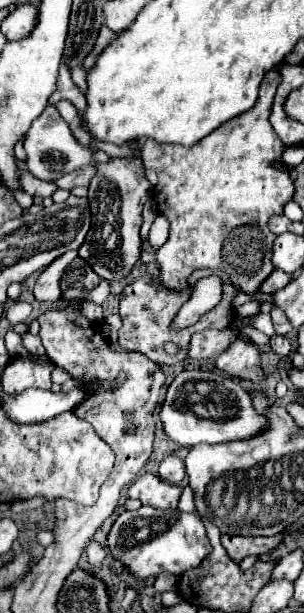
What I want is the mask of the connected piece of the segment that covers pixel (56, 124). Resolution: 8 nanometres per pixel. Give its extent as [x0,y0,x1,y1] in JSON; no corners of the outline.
[25,106,109,180]

